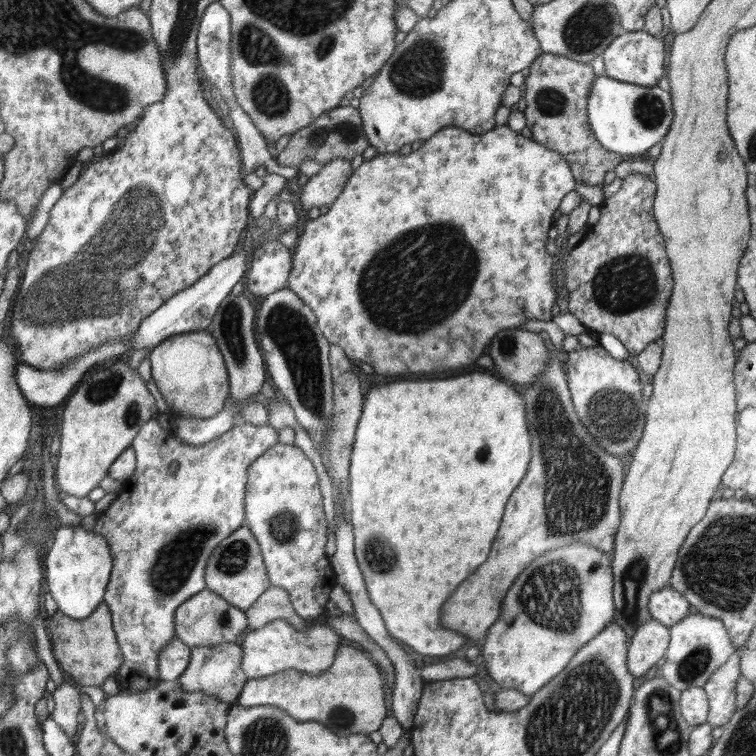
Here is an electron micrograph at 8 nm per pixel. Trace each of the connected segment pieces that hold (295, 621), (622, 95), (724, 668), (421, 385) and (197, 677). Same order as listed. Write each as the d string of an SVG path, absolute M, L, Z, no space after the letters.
M270 585L245 613L248 617L248 630L260 630L276 619L284 619L302 632L311 625L296 614L289 594L283 588L274 585Z
M608 75L594 79L587 102L588 118L591 129L598 142L606 150L622 155L642 156L652 146L660 144L671 129L674 118L670 93L656 86L638 86L618 82Z
M741 652L732 656L702 686L709 698L707 723L714 727L724 727L734 715L736 685L740 673Z
M474 372L468 376L458 376L458 378L448 378L448 380L430 380L430 382L392 382L386 386L376 386L366 394L364 407L362 407L361 417L355 432L355 441L351 450L351 465L349 468L349 520L354 526L354 540L356 540L356 558L360 564L360 570L366 580L366 588L370 594L372 604L380 610L382 620L388 628L388 632L402 640L402 644L407 644L424 656L439 657L446 656L451 652L456 652L467 639L463 634L456 634L450 630L442 630L440 626L440 608L446 602L446 598L458 588L462 580L466 580L488 556L492 548L492 540L500 528L502 512L504 506L516 490L516 486L522 482L532 450L530 450L530 433L526 422L526 413L521 390L508 386L502 380L496 380L492 376Z
M221 642L216 646L192 646L191 657L180 678L177 678L186 692L203 692L219 698L222 702L234 705L244 688L247 676L241 667L243 650L239 642Z

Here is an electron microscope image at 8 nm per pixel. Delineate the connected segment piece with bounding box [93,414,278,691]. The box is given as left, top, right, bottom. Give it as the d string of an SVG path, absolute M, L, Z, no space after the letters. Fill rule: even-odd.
M157 414L146 421L146 424L140 427L136 438L132 441L131 447L135 452L135 471L123 482L120 491L124 494L124 499L117 496L112 502L108 510L97 516L96 524L93 527L93 532L102 534L108 543L110 554L112 555L113 567L111 570L111 577L108 581L105 597L103 601L108 605L111 612L111 621L113 622L113 629L116 632L116 638L123 654L122 666L117 670L117 683L120 688L135 688L137 691L144 691L148 688L154 688L159 678L158 655L161 648L167 645L169 640L175 637L175 612L176 609L188 600L193 594L198 594L201 590L206 589L205 582L205 568L208 562L208 556L212 554L212 550L219 545L227 536L232 532L238 530L245 521L246 505L245 505L245 492L248 482L248 467L254 462L261 454L264 454L271 446L278 443L278 430L272 428L270 424L255 426L246 421L238 421L228 431L214 438L204 446L192 446L191 444L184 444L177 439L173 433L169 433L165 440L162 436L158 438L158 434L162 434L162 430L158 428ZM172 462L178 462L178 470L171 472L168 466Z

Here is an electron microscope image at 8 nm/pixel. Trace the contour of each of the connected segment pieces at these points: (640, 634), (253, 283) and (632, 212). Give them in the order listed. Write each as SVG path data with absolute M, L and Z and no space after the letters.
M650 619L631 636L627 650L627 667L632 676L647 676L669 647L670 629Z
M279 240L262 244L250 260L250 270L244 281L245 293L264 298L282 290L287 286L292 262L293 253Z
M635 172L623 178L620 189L599 205L601 215L598 222L588 227L588 233L566 260L569 312L597 336L613 334L634 355L642 352L651 342L659 342L664 333L666 311L672 292L672 270L665 241L654 218L656 191L657 186L651 176Z

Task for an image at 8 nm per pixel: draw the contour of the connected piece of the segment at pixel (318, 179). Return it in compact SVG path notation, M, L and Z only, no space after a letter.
M337 158L324 164L320 171L302 181L302 190L298 196L298 207L304 219L311 208L331 205L342 192L347 180L353 173L350 160Z

